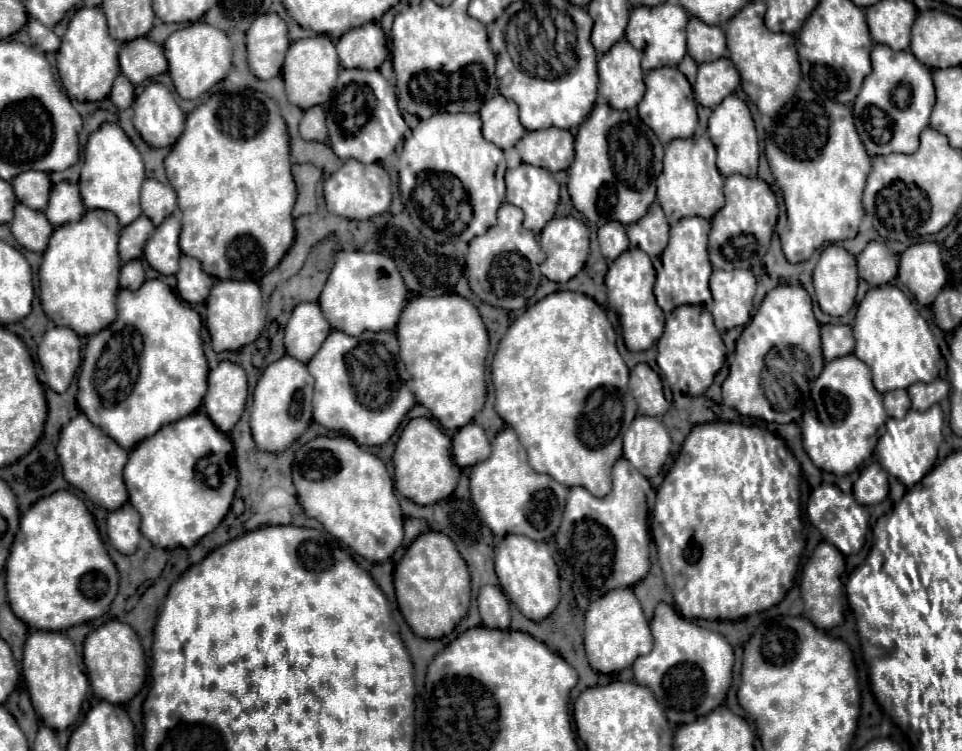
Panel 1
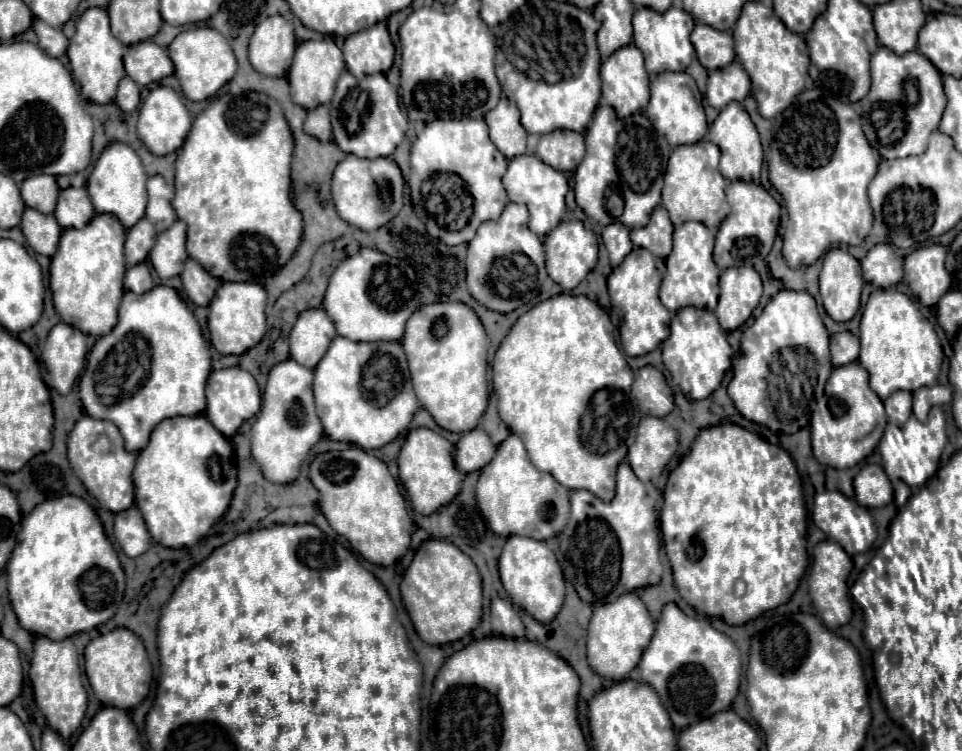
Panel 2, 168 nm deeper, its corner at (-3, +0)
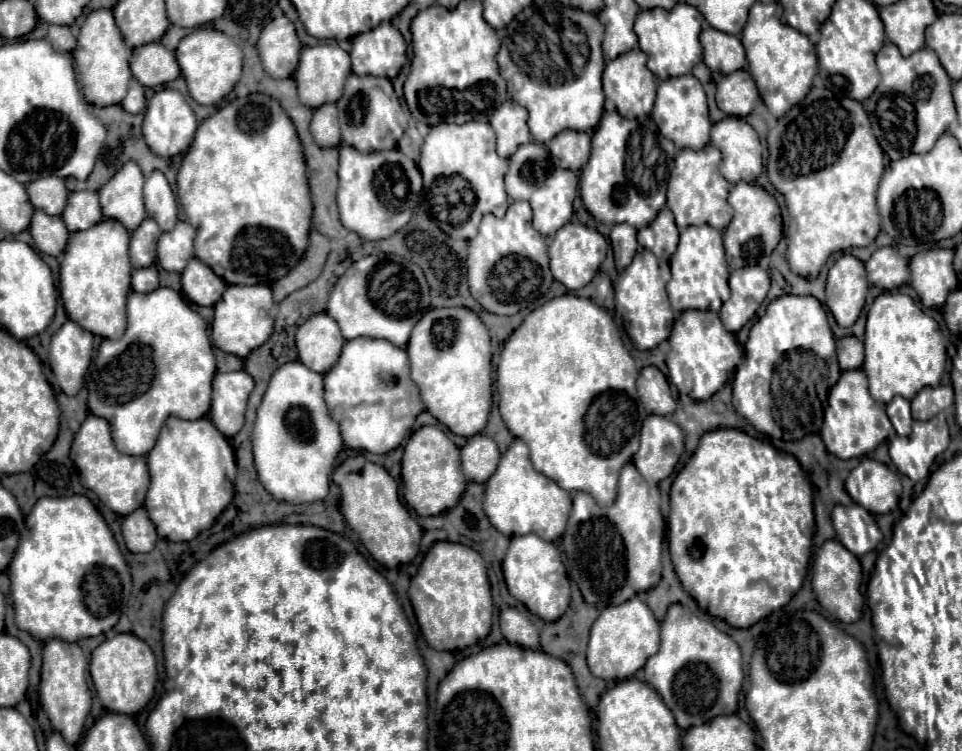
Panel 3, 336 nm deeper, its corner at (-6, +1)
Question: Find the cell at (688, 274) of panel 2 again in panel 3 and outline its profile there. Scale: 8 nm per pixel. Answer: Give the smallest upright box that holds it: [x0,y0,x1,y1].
[667,227,729,311]

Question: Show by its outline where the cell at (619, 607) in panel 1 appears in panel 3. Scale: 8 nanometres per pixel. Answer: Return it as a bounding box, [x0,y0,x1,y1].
[587,597,659,679]

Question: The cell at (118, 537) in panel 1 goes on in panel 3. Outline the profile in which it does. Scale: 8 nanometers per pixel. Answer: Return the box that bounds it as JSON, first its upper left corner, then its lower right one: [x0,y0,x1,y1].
[121,507,157,553]

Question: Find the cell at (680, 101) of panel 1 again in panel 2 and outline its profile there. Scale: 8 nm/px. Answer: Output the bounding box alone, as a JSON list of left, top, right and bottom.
[644,72,708,148]

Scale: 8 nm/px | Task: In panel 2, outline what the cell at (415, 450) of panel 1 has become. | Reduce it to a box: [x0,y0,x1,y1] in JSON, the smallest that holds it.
[398,428,464,516]

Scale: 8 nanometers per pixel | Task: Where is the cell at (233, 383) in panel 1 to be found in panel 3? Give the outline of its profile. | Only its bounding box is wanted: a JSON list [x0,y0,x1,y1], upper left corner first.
[209,371,253,437]

